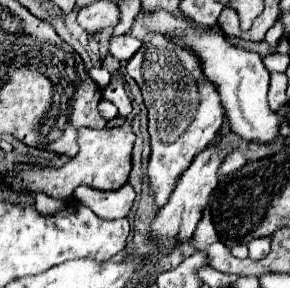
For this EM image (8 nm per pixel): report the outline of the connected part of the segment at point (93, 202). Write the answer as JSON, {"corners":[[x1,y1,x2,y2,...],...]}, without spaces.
{"corners":[[129,184,111,192,95,190,89,186,79,186,73,196,77,198,79,204,85,204,87,208,91,208,99,218,115,220,115,218,125,218,129,214,136,193]]}

